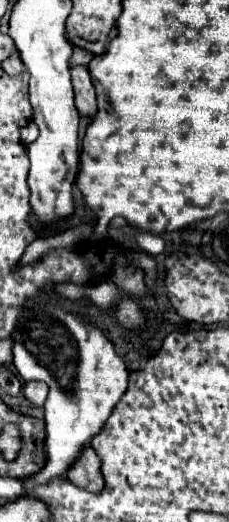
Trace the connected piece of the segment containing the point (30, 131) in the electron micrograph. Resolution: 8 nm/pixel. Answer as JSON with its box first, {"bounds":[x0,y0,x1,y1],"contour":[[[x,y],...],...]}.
{"bounds":[20,122,38,146],"contour":[[[34,122],[26,124],[24,128],[20,128],[20,140],[22,140],[22,144],[24,144],[24,146],[32,144],[32,142],[36,140],[36,136],[38,136],[38,128],[36,128],[36,124],[34,124]]]}

